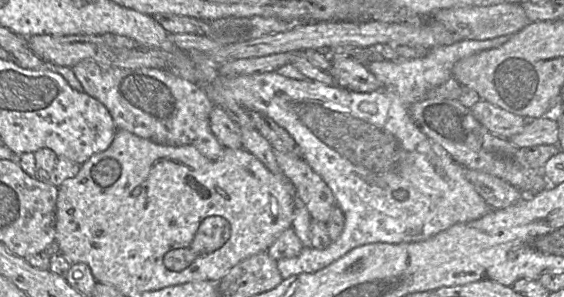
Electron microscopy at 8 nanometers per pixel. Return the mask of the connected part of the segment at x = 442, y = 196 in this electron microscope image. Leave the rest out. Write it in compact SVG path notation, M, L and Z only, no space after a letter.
M506 38L460 40L448 46L434 47L420 58L393 58L364 64L381 84L371 92L350 91L336 84L327 85L309 79L288 78L276 71L216 78L213 85L221 95L233 99L249 111L267 116L290 134L299 148L300 156L329 186L336 204L345 215L341 235L327 248L303 247L298 256L277 261L283 280L302 273L315 273L356 247L371 243L425 241L454 224L479 219L493 210L467 179L465 168L419 129L410 116L409 108L452 78L452 69L458 61L500 47L505 44Z

